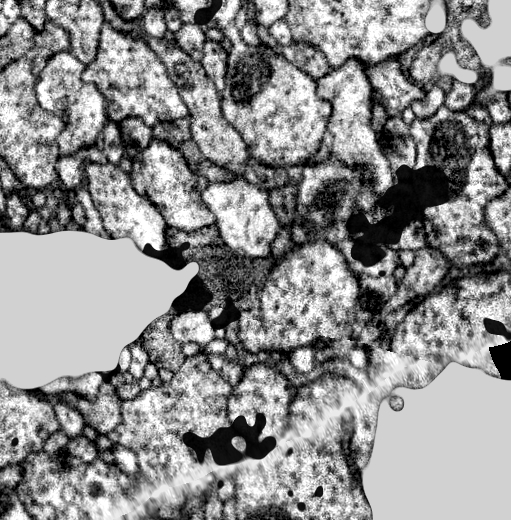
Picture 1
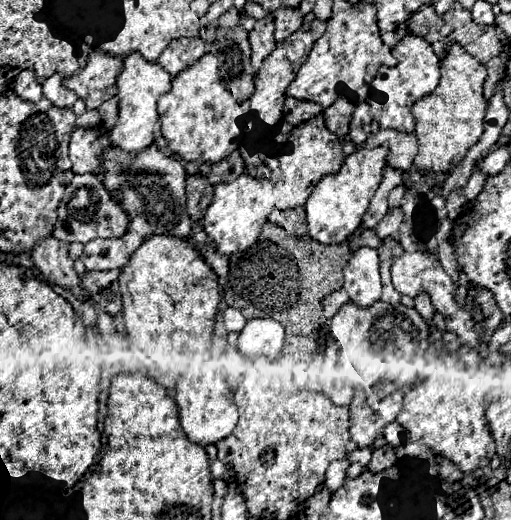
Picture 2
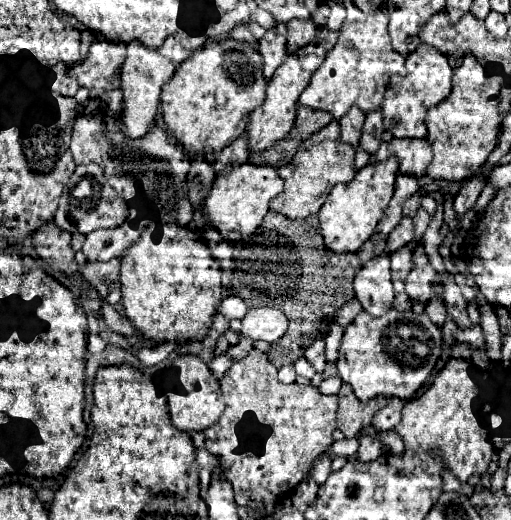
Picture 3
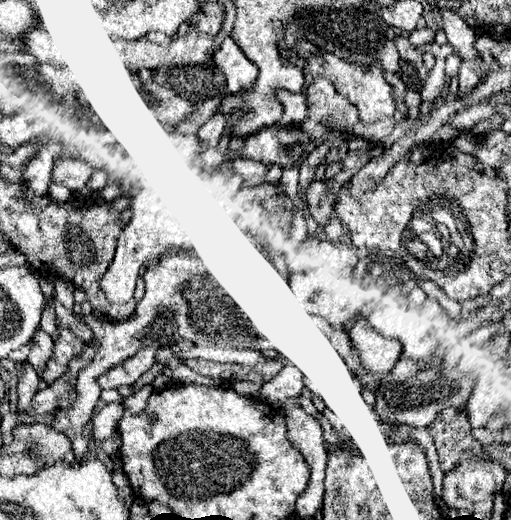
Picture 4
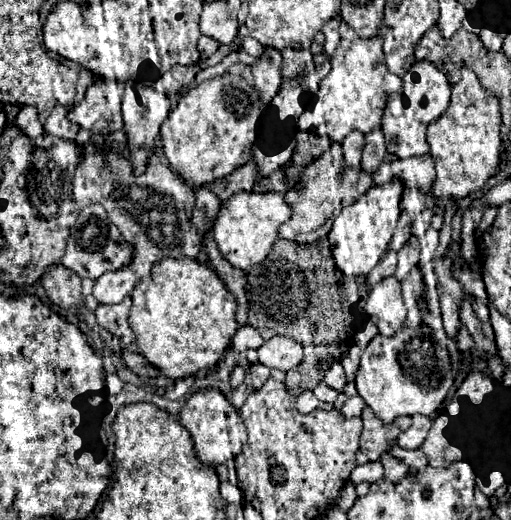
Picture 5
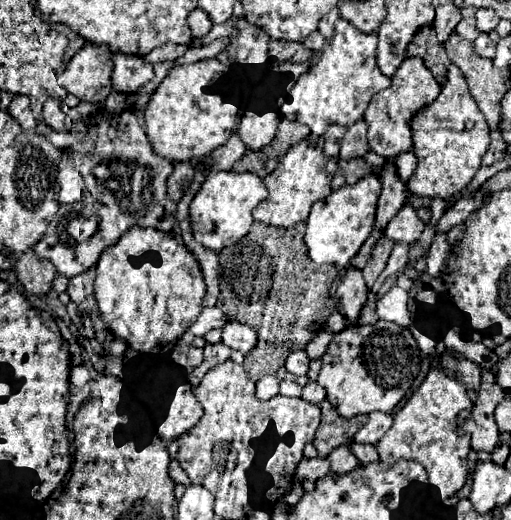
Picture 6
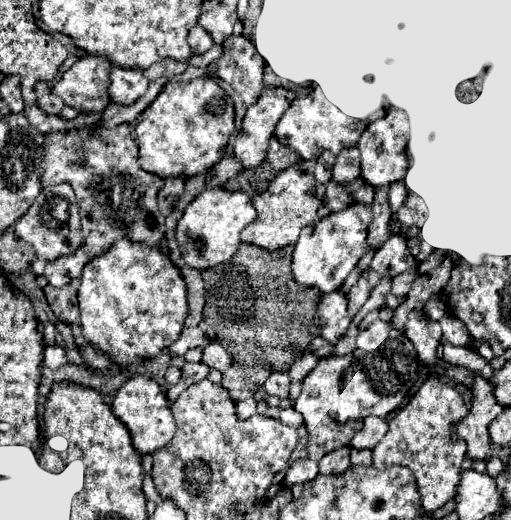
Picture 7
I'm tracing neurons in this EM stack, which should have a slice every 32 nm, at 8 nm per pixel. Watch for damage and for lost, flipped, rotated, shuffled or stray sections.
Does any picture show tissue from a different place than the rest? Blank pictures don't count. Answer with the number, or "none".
4

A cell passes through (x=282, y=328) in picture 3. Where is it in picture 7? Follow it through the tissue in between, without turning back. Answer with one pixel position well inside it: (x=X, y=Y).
(x=215, y=355)

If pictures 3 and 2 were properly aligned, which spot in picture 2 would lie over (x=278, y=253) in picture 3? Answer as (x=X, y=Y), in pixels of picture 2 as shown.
(x=276, y=263)

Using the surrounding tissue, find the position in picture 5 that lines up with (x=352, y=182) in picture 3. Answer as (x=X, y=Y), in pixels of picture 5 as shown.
(x=358, y=205)

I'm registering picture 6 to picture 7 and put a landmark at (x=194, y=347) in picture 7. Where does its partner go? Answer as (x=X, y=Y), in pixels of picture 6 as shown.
(x=213, y=327)

